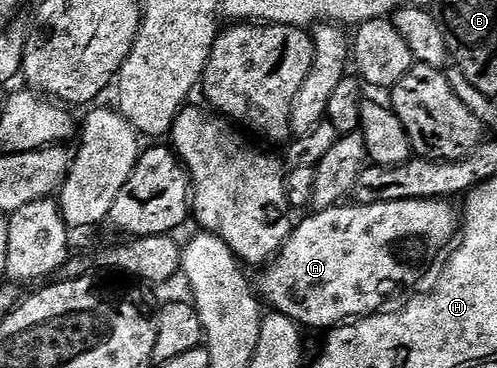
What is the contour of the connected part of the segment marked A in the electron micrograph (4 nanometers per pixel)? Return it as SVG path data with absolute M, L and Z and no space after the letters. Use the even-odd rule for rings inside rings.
M446 199L350 203L312 211L312 216L305 217L300 224L298 221L287 235L282 248L260 271L264 272L259 276L257 292L265 304L267 299L266 307L285 314L304 329L330 330L380 311L386 305L383 303L398 290L399 284L406 282L414 264L421 263L427 252L435 252L442 244L452 243L451 208Z

